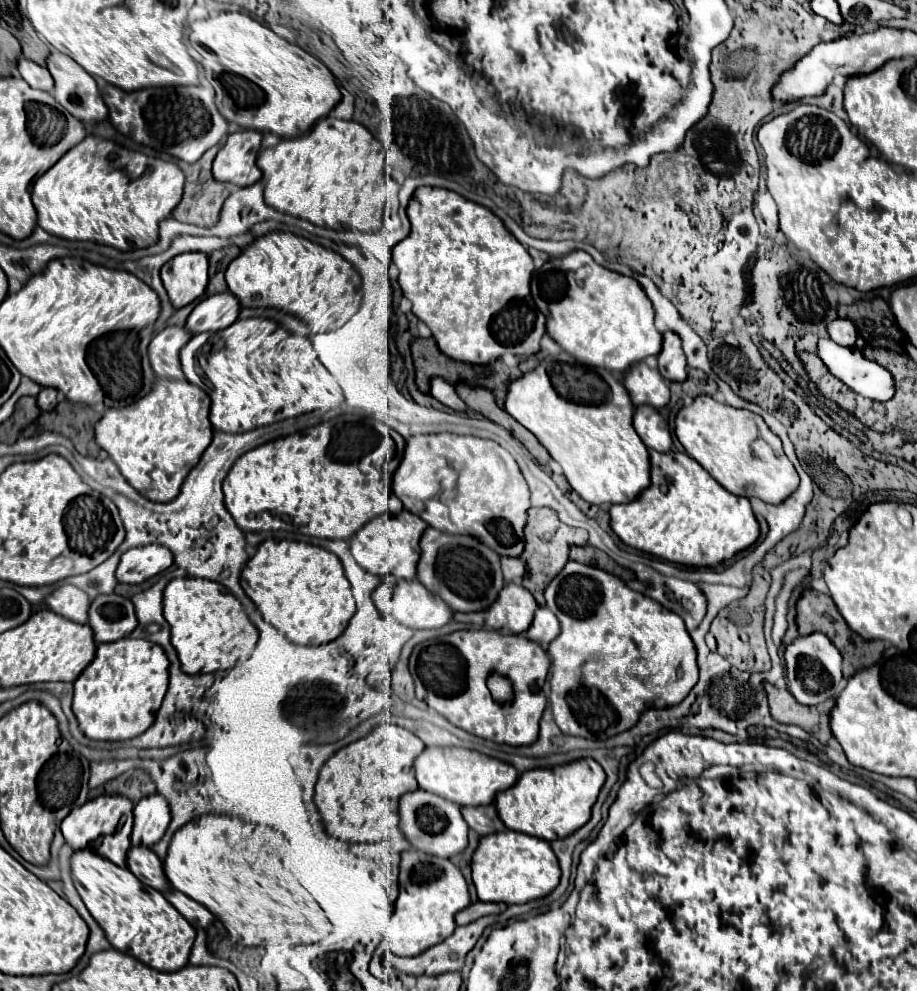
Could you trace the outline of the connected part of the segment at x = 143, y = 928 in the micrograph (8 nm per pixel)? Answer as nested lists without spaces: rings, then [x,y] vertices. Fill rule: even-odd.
[[[90,850],[74,852],[70,862],[74,888],[116,950],[126,952],[160,972],[176,972],[188,964],[196,930],[158,890],[142,886],[142,882],[138,882],[130,870],[112,864]]]

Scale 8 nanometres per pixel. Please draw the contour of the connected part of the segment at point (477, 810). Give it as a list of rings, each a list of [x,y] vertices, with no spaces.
[[[488,804],[488,806],[468,806],[468,808],[462,808],[462,816],[468,822],[468,826],[474,832],[478,832],[480,836],[506,830],[504,822],[498,818],[498,812],[496,812],[496,808],[492,804]]]

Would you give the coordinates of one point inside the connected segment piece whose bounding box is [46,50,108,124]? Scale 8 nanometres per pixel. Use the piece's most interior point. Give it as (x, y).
(77, 91)

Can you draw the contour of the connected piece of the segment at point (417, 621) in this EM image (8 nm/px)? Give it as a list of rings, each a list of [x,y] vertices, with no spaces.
[[[398,580],[392,592],[392,602],[394,620],[412,630],[440,628],[452,620],[450,606],[436,594],[430,594],[418,580]]]

